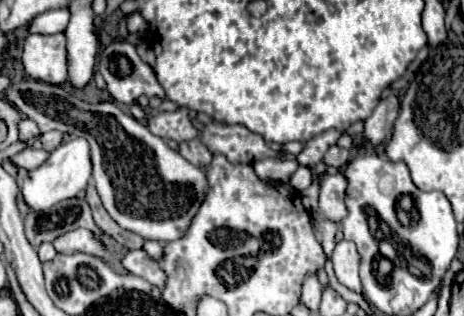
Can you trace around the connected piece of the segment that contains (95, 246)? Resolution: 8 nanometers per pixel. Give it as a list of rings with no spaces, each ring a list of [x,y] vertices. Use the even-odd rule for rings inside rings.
[[[75,229],[75,231],[69,231],[61,237],[57,237],[53,241],[55,249],[59,253],[89,253],[89,255],[95,255],[99,259],[105,259],[107,255],[107,249],[105,249],[105,243],[101,239],[95,237],[93,231],[89,229]]]

